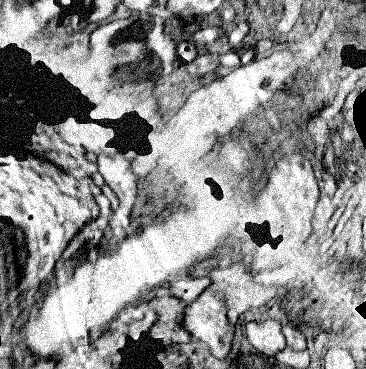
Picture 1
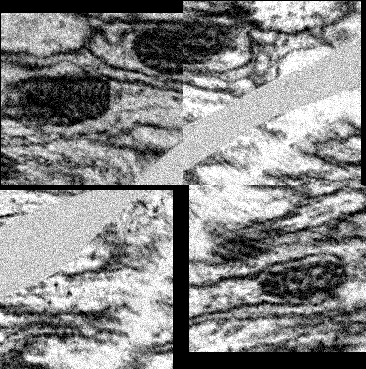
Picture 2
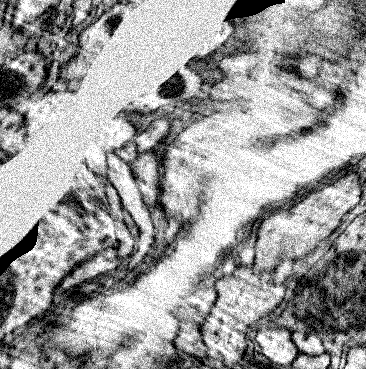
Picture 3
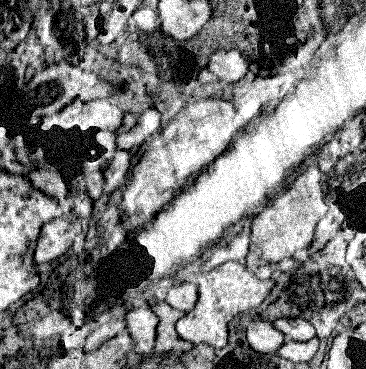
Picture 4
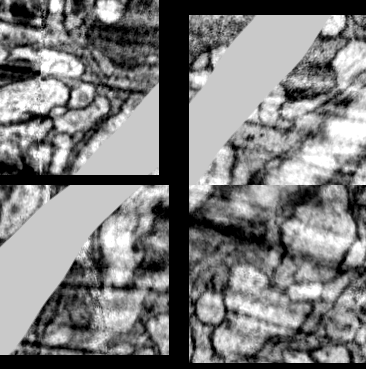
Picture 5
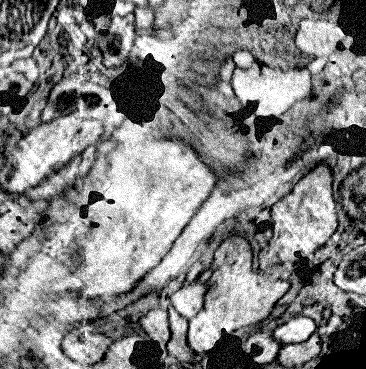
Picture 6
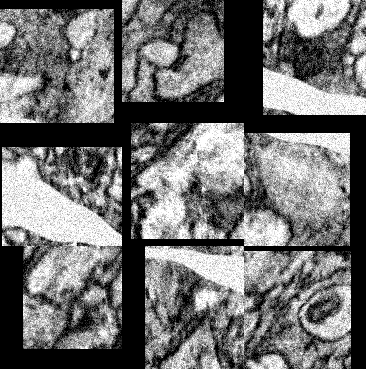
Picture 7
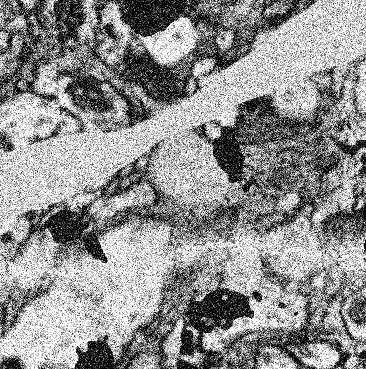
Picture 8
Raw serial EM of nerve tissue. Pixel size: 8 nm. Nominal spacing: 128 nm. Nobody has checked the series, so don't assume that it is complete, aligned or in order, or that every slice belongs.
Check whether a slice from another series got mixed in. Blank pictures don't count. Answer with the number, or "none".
2

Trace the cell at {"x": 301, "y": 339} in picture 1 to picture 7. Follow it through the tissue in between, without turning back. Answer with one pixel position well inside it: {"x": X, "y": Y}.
{"x": 267, "y": 366}

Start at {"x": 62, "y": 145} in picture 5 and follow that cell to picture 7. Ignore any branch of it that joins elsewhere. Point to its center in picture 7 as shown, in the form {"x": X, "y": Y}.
{"x": 103, "y": 327}

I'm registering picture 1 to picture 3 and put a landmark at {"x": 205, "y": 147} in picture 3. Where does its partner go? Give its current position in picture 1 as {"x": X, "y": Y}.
{"x": 179, "y": 133}

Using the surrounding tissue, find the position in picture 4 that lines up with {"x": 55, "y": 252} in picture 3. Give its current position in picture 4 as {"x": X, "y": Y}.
{"x": 28, "y": 221}

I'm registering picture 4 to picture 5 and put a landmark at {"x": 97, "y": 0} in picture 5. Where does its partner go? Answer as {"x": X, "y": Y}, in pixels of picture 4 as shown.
{"x": 140, "y": 21}

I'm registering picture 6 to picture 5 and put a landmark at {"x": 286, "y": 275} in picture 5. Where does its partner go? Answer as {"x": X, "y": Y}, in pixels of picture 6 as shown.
{"x": 267, "y": 254}

